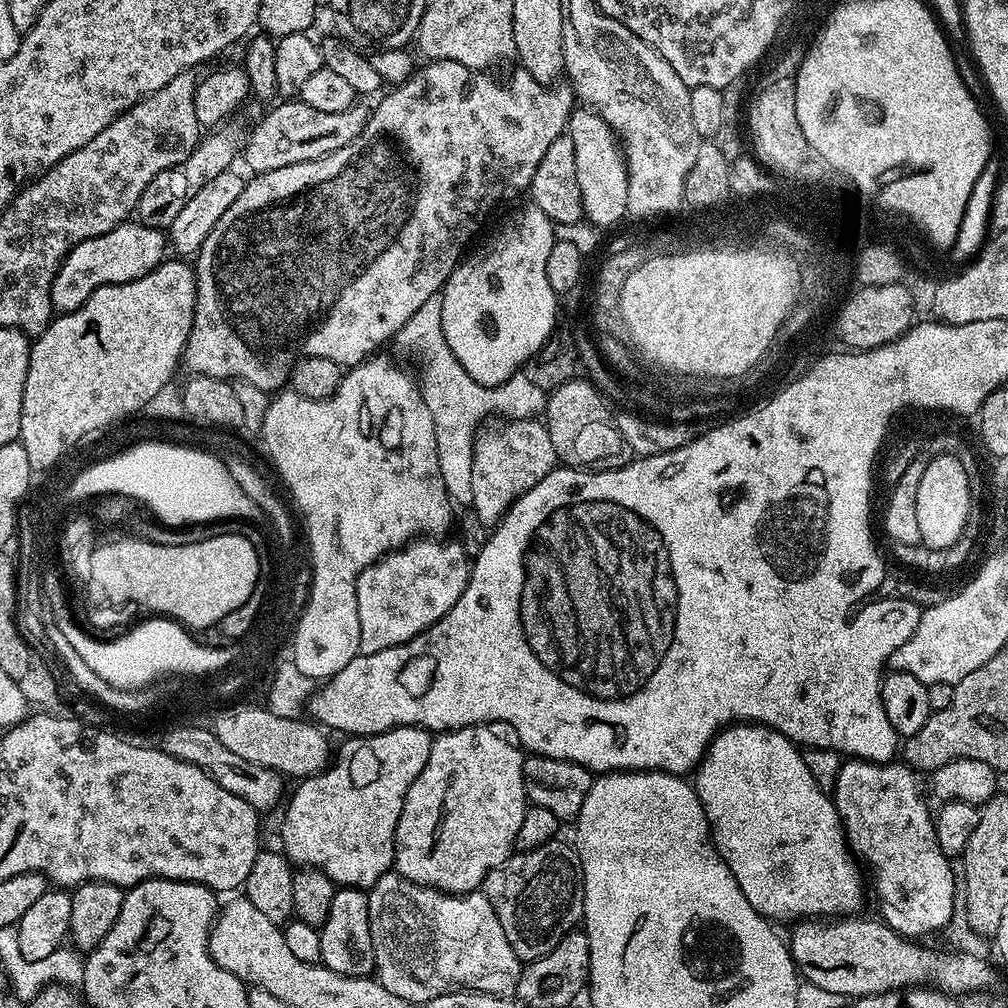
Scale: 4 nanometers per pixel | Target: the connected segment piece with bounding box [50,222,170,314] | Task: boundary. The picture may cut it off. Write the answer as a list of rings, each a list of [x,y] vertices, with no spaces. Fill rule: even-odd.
[[[125,222],[114,226],[114,230],[106,234],[98,234],[98,238],[86,238],[86,242],[70,250],[67,258],[60,263],[50,290],[53,309],[60,314],[73,312],[102,286],[134,282],[150,274],[150,270],[164,263],[169,248],[170,241],[161,229],[139,222]]]

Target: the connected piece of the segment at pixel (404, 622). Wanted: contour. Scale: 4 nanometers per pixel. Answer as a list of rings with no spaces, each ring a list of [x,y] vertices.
[[[417,538],[407,546],[396,549],[375,560],[370,567],[362,570],[356,579],[358,594],[358,626],[360,627],[360,655],[378,654],[378,650],[397,648],[399,644],[410,642],[418,634],[427,632],[464,596],[468,585],[470,557],[464,553],[464,545],[459,539]]]

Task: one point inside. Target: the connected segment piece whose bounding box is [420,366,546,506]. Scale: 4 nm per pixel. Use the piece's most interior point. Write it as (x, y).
(458, 408)

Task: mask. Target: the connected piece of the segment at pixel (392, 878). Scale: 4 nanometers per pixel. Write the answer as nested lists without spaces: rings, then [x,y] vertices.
[[[393,870],[382,874],[382,878],[378,878],[378,882],[374,882],[372,887],[367,889],[367,894],[370,938],[372,939],[374,962],[376,963],[374,976],[382,986],[386,986],[386,990],[390,990],[390,994],[398,994],[398,998],[406,998],[406,1002],[418,1002],[423,1006],[426,1002],[430,1002],[439,996],[444,996],[448,992],[458,992],[461,990],[489,992],[492,996],[502,997],[515,993],[522,961],[520,957],[514,954],[514,946],[510,946],[510,942],[506,942],[506,934],[502,934],[502,922],[498,922],[498,914],[494,914],[494,906],[490,906],[490,902],[483,891],[477,890],[463,894],[440,892],[437,888],[427,888],[421,884],[410,882],[404,876],[401,876],[399,872]]]

